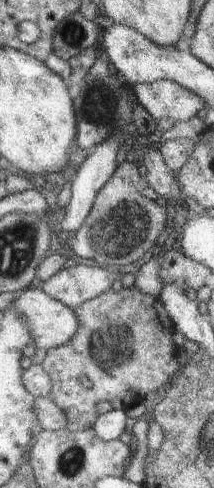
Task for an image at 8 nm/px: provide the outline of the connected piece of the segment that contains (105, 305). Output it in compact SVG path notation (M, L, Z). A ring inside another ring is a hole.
M135 285L120 291L109 287L74 312L79 319L77 333L69 343L48 349L42 363L51 380L48 395L65 413L65 428L71 433L92 427L100 401L111 403L113 410L126 410L145 401L148 393L162 393L180 366L173 343L176 330L159 296L141 293ZM83 377L93 383L91 388L81 385Z

